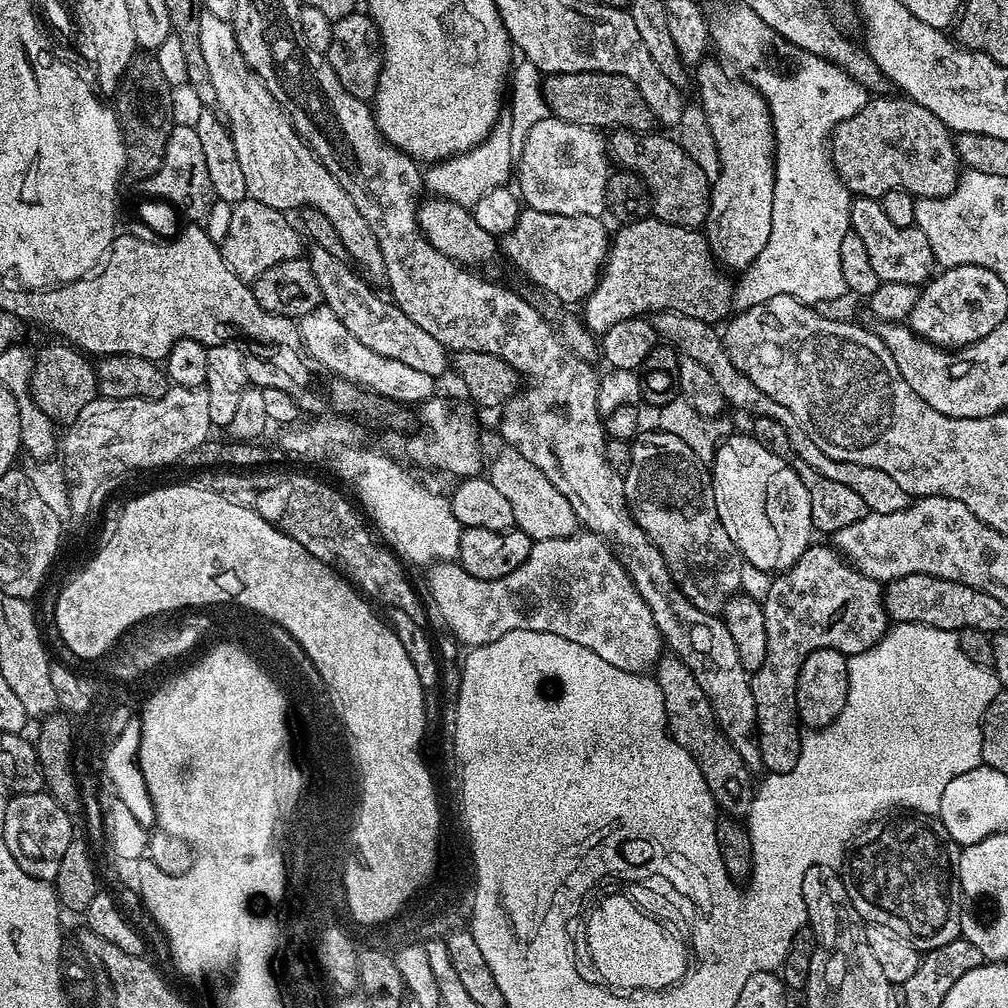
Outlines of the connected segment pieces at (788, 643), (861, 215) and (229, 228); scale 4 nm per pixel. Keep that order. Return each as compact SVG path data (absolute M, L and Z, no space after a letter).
M812 542L808 545L808 549L802 554L796 564L779 573L773 579L770 586L770 594L766 594L766 598L762 601L764 617L766 618L766 662L762 662L762 666L756 672L751 673L750 679L752 682L752 693L754 694L754 710L756 711L756 730L760 742L760 762L769 773L774 772L789 772L794 770L794 766L798 762L798 754L800 753L800 737L802 735L801 725L798 723L796 714L796 687L798 686L798 674L802 670L802 662L806 662L806 658L814 650L819 648L838 648L845 656L853 656L854 654L862 654L862 650L870 650L870 646L874 646L884 633L890 627L888 612L884 609L884 590L881 581L871 580L866 574L862 574L857 568L852 567L835 547Z
M870 196L855 197L850 210L850 222L851 232L862 238L866 254L870 257L870 266L874 266L874 274L878 274L882 282L906 282L920 286L933 275L932 247L926 234L922 234L922 230L915 226L894 226L894 222L886 218L886 210L882 210L879 199Z
M246 199L231 205L228 225L224 228L224 240L220 253L224 260L246 282L255 282L270 266L283 260L301 259L306 248L306 240L301 229L287 220L285 213L274 206L262 206L262 202Z

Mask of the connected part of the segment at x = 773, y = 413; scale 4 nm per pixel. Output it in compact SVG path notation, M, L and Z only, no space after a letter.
M653 312L650 319L661 341L667 342L677 352L694 358L694 362L699 362L702 366L706 366L706 370L710 370L714 382L718 382L722 390L722 398L729 409L737 408L738 411L745 412L748 418L757 416L774 418L774 422L779 422L782 430L786 430L795 456L802 458L806 466L814 466L814 470L818 470L822 478L842 482L842 486L858 493L862 497L862 502L866 502L869 512L894 514L894 510L906 510L910 502L908 492L902 490L902 486L898 486L898 482L894 482L890 474L885 474L882 470L874 470L874 466L858 466L858 462L842 462L838 458L830 458L830 454L820 449L818 442L814 442L814 438L810 438L806 430L802 430L802 422L798 422L798 418L794 418L794 414L790 414L786 406L781 406L780 403L774 402L774 398L762 394L762 390L758 390L758 386L754 386L754 382L750 382L750 378L746 378L746 374L742 374L742 370L734 366L734 362L730 362L730 354L724 349L721 333L713 325L702 322L698 318L690 318L681 312Z

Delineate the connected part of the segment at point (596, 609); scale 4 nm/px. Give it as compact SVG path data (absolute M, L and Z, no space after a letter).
M580 530L571 536L535 541L526 562L522 562L518 570L506 574L506 578L479 580L466 574L459 562L450 560L431 565L427 572L428 592L445 626L462 643L468 644L469 649L494 642L502 638L502 634L510 634L510 630L534 630L578 642L578 646L586 646L586 650L594 650L598 658L610 662L610 666L637 674L651 673L662 655L662 637L654 622L654 614L650 614L650 606L642 602L642 594L638 594L612 545L593 532Z

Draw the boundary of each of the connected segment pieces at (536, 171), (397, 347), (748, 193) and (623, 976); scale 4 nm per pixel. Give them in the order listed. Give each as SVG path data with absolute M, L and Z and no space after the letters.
M551 114L542 122L534 122L534 126L530 126L530 134L526 134L514 168L515 179L520 179L518 195L521 201L527 207L546 214L603 217L606 212L606 182L610 175L610 148L605 137L603 140L600 136L603 135L597 129L558 120Z
M315 246L307 249L306 259L314 270L314 278L318 278L321 301L327 308L334 310L334 314L338 314L342 326L346 326L346 330L350 330L350 334L354 334L362 346L374 350L374 354L382 354L382 358L406 362L406 366L422 374L440 378L447 368L449 371L449 349L444 348L438 338L426 334L426 330L422 330L422 326L418 326L414 318L407 316L391 299L383 300L355 267L349 266L339 256L330 255L326 249Z
M719 59L716 60L701 60L694 72L694 86L696 82L696 88L700 91L698 103L704 109L706 122L710 122L710 134L714 134L720 158L720 173L716 180L711 181L712 201L706 221L706 235L713 256L725 269L743 270L750 266L750 262L754 262L754 258L758 258L758 254L762 254L762 246L766 246L766 238L770 238L770 218L774 214L776 135L764 95L747 80L730 74L729 69Z
M608 900L608 904L604 904L596 916L592 916L592 957L596 959L596 964L600 964L599 979L605 985L619 990L623 984L628 984L630 992L648 992L656 988L656 984L666 986L669 980L676 980L676 976L680 976L680 968L684 968L684 955L674 932L660 932L652 920L644 920L644 916L640 916L632 904L624 904L624 900Z

